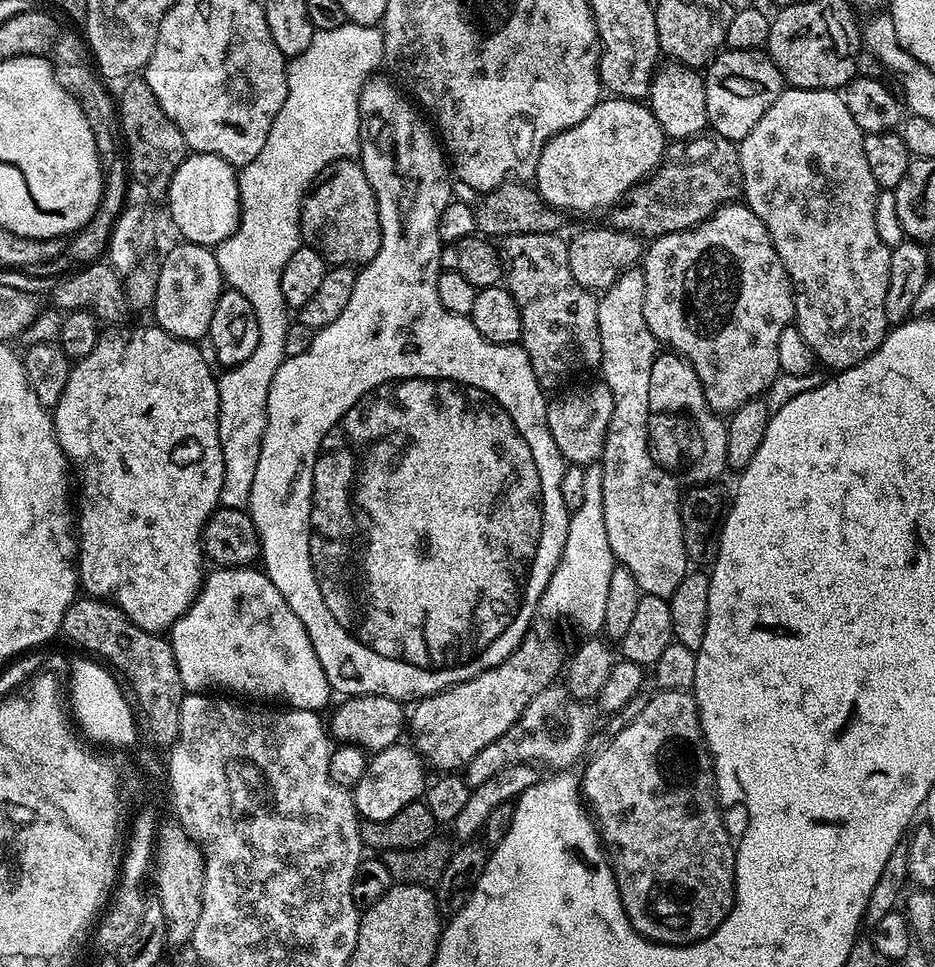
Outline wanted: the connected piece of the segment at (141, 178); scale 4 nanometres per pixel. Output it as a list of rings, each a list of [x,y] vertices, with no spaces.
[[[132,78],[124,86],[120,96],[118,92],[118,128],[122,133],[123,143],[124,140],[128,143],[126,164],[130,169],[131,179],[135,183],[137,180],[154,199],[163,201],[167,197],[168,187],[178,166],[185,156],[189,155],[188,143],[176,129],[166,110],[158,106],[158,98],[154,98],[154,90],[150,90],[146,81],[142,78]]]

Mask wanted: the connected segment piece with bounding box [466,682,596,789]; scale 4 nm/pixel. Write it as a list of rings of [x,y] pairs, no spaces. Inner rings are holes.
[[[553,682],[542,694],[530,698],[530,706],[522,710],[518,722],[506,730],[490,746],[486,746],[466,765],[466,779],[469,788],[477,788],[486,778],[498,774],[511,764],[534,764],[541,769],[568,770],[580,759],[585,759],[584,751],[589,751],[594,735],[596,720],[589,705],[572,695],[563,683]]]

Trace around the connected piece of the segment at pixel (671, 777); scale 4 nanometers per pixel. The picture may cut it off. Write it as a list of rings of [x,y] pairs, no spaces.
[[[661,692],[655,693],[656,697],[617,734],[613,740],[609,739],[605,743],[604,747],[599,749],[595,753],[596,757],[592,761],[587,761],[588,769],[582,772],[582,796],[586,801],[587,807],[590,809],[591,815],[594,817],[594,823],[596,825],[596,831],[600,834],[600,843],[604,845],[605,853],[608,857],[608,862],[612,866],[612,873],[616,879],[616,885],[618,886],[618,894],[622,898],[622,906],[626,910],[626,914],[630,918],[630,922],[634,926],[634,930],[639,936],[645,936],[648,940],[655,940],[657,944],[697,944],[700,940],[705,940],[708,935],[714,930],[718,930],[718,926],[726,917],[730,914],[732,904],[736,901],[736,844],[734,843],[734,836],[728,833],[728,828],[724,825],[724,816],[722,811],[722,805],[716,794],[716,775],[714,774],[714,766],[712,765],[712,756],[708,753],[708,747],[704,741],[704,735],[702,734],[702,726],[700,725],[700,715],[698,714],[698,706],[696,705],[696,698],[691,692]]]

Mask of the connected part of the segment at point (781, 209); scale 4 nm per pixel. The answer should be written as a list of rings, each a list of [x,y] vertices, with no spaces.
[[[785,87],[780,93],[780,97],[762,114],[758,126],[746,134],[746,138],[739,141],[740,149],[740,169],[742,170],[743,203],[748,209],[766,226],[770,238],[774,242],[774,250],[778,250],[778,258],[782,258],[784,269],[788,275],[788,281],[792,284],[792,301],[796,303],[796,315],[794,326],[798,334],[810,346],[813,357],[820,360],[831,370],[843,370],[853,368],[858,362],[865,360],[867,356],[876,351],[878,345],[883,342],[890,325],[886,318],[886,286],[890,286],[890,254],[892,249],[878,238],[878,230],[874,230],[874,206],[878,189],[874,182],[874,174],[870,174],[870,166],[866,162],[866,150],[864,149],[865,133],[861,132],[858,122],[854,122],[854,117],[850,115],[850,110],[846,110],[846,102],[839,91],[831,88],[793,88]]]

